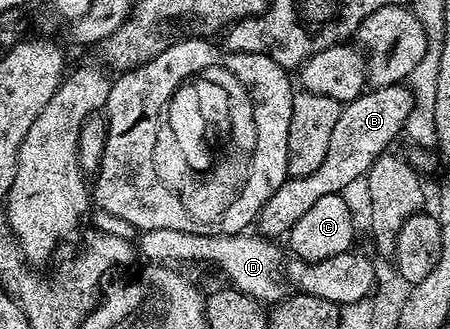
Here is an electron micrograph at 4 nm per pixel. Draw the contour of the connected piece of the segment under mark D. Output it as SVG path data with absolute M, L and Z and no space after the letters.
M147 230L140 234L139 253L149 263L177 263L173 261L210 261L229 276L228 284L251 295L262 303L276 303L286 296L283 284L283 258L276 240L260 235L248 237L248 232L233 233L229 237L208 237L188 234L187 231Z

